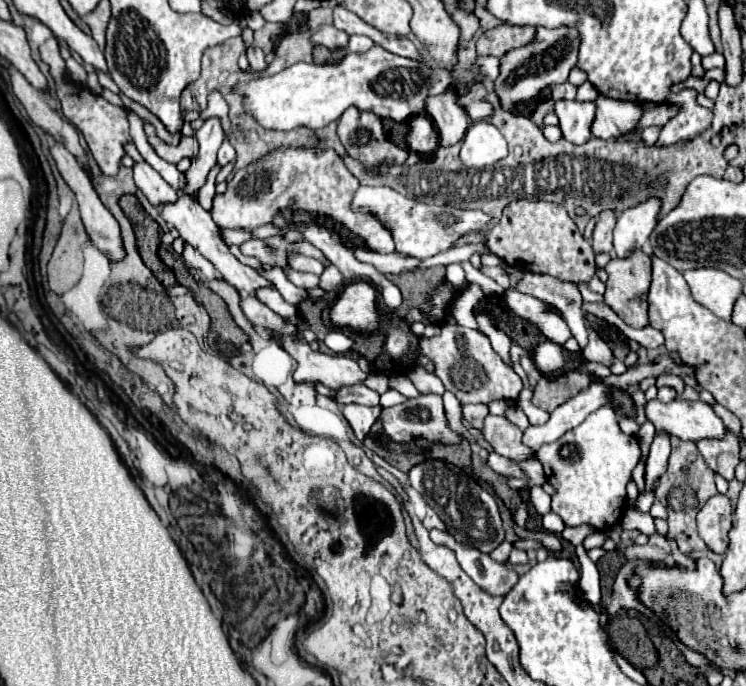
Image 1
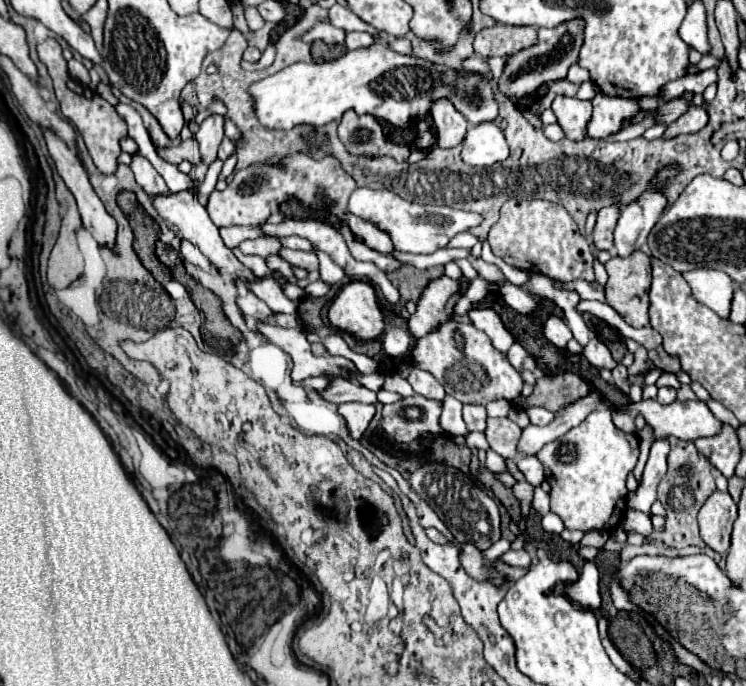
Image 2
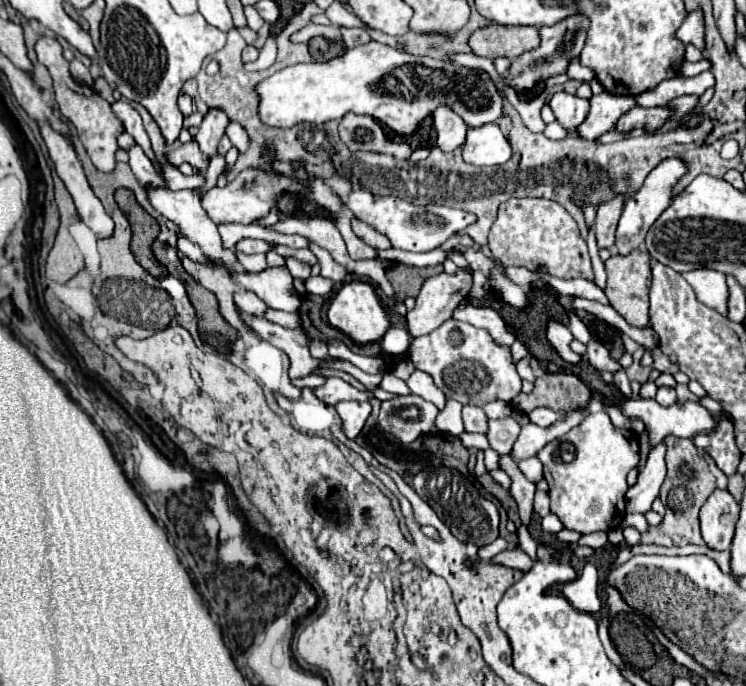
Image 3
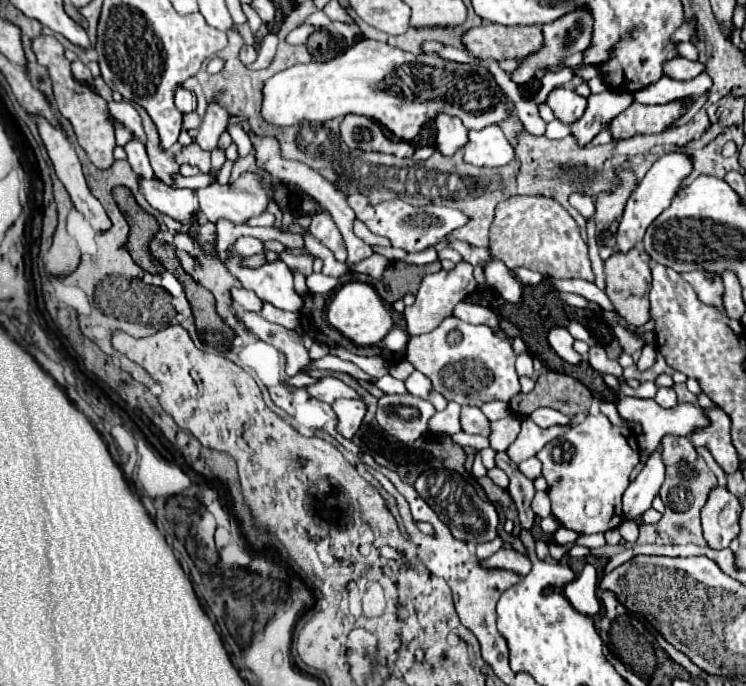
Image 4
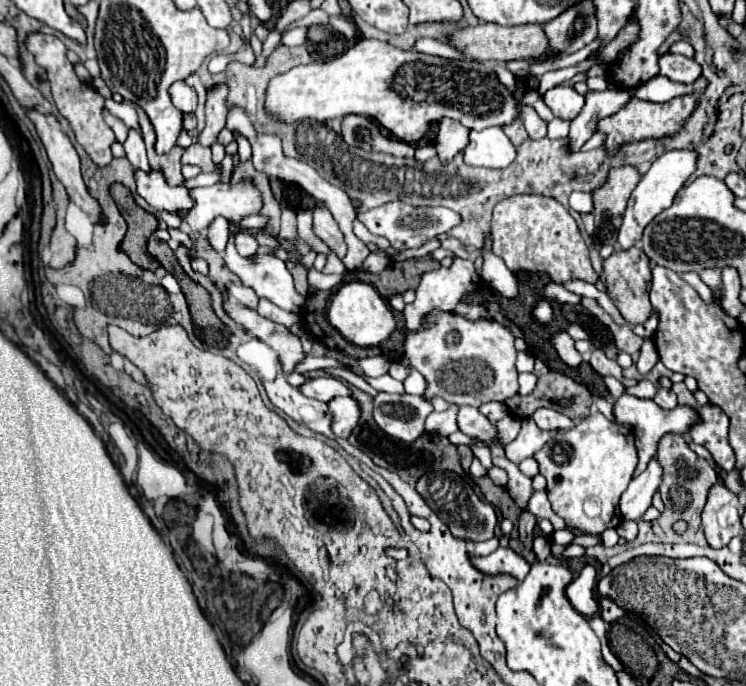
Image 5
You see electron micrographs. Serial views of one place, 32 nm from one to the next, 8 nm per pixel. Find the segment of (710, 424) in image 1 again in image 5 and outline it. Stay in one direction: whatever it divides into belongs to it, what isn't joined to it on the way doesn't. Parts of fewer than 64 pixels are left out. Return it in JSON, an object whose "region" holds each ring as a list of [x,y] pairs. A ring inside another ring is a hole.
{"region":[[[624,394],[620,396],[616,402],[614,402],[614,420],[618,424],[626,424],[632,428],[634,432],[634,442],[636,442],[636,450],[638,450],[638,458],[640,458],[640,464],[636,468],[636,474],[644,472],[644,468],[648,466],[648,462],[654,458],[656,454],[656,444],[658,440],[668,434],[668,432],[676,432],[676,434],[684,434],[688,432],[688,428],[698,420],[698,414],[696,414],[696,408],[688,408],[688,406],[676,406],[672,410],[662,410],[658,404],[654,404],[654,400],[642,400],[642,398],[636,398],[636,396],[630,396],[630,394]]]}

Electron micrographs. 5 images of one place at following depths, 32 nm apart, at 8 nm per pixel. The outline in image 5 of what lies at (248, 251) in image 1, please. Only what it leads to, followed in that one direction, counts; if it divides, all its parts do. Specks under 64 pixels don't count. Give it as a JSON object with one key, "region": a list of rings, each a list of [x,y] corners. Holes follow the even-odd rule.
{"region":[[[236,234],[236,250],[240,256],[252,256],[258,248],[258,242],[250,234]]]}

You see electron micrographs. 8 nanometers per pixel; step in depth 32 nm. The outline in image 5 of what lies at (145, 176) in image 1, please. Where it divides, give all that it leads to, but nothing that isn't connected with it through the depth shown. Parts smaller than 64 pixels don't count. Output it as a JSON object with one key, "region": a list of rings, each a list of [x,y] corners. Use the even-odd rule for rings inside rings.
{"region":[[[130,128],[128,130],[128,138],[124,142],[124,148],[126,148],[126,158],[130,160],[130,164],[138,170],[150,170],[150,164],[148,164],[148,158],[146,158],[146,148],[144,148],[144,140],[140,136],[140,132],[136,128]]]}

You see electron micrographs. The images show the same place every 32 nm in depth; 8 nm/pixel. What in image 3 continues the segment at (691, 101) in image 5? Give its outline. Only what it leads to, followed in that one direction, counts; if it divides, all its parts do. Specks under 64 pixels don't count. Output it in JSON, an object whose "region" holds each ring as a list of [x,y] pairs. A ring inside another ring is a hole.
{"region":[[[636,104],[626,114],[622,114],[614,126],[616,132],[632,132],[636,128],[642,128],[644,132],[660,130],[672,116],[676,114],[670,106],[656,106],[656,108],[644,108]]]}

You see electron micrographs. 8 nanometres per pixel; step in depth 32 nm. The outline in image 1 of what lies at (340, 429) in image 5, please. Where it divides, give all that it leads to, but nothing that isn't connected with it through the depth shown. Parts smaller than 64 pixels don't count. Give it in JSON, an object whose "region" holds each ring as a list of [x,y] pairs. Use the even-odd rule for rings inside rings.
{"region":[[[344,404],[342,406],[342,414],[348,420],[348,424],[352,426],[354,436],[358,440],[364,440],[364,436],[370,430],[370,426],[378,418],[380,408],[378,406],[362,406],[362,404]]]}

